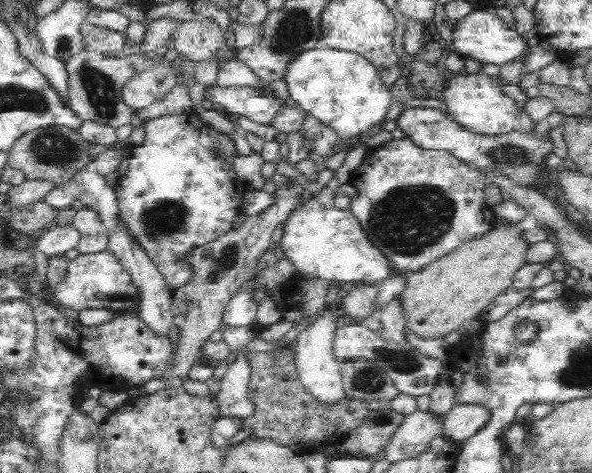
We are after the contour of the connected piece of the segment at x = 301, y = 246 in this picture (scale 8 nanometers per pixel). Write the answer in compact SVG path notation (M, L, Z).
M362 144L347 151L343 165L333 171L333 178L325 187L307 202L295 207L283 222L281 249L297 267L297 276L314 276L329 283L354 283L355 286L373 288L392 275L390 259L375 248L350 209L335 207L332 194L335 188L348 183L351 172L359 167L368 149Z

